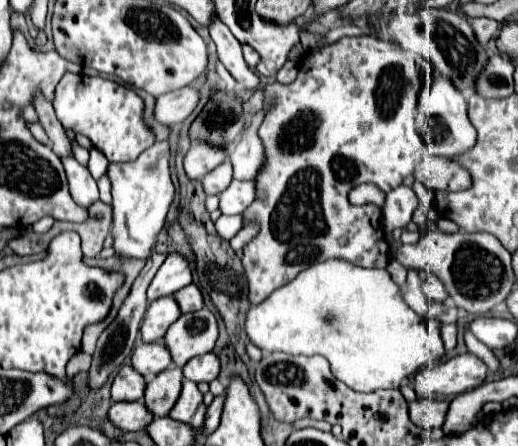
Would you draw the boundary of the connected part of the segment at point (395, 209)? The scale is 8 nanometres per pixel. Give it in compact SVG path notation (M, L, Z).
M398 185L396 189L392 189L386 195L386 205L382 209L384 231L404 229L410 223L416 207L418 207L418 197L410 187Z

